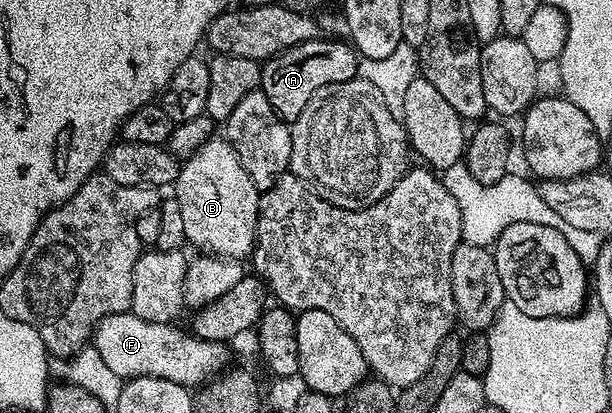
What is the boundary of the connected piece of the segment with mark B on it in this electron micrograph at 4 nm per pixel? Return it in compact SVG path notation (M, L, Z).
M212 139L192 157L186 158L179 166L179 178L173 186L173 199L181 207L181 219L185 226L186 244L196 245L196 250L207 255L230 257L232 259L250 258L255 248L257 223L259 222L259 199L261 190L249 179L249 171L241 167L237 151L226 139Z

